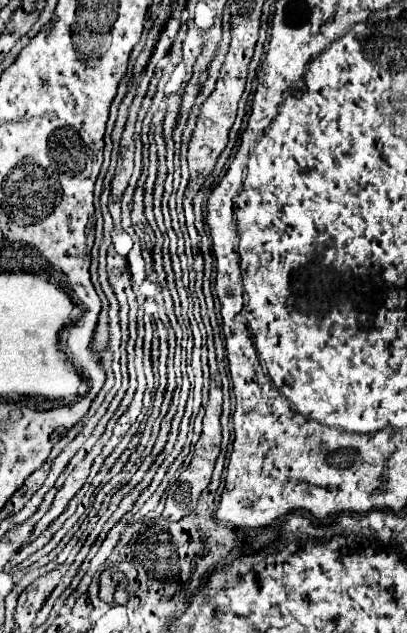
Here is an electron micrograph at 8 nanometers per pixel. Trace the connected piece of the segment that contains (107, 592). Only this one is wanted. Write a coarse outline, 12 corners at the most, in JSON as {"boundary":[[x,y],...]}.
{"boundary":[[105,569],[99,579],[99,599],[111,605],[119,581]]}

